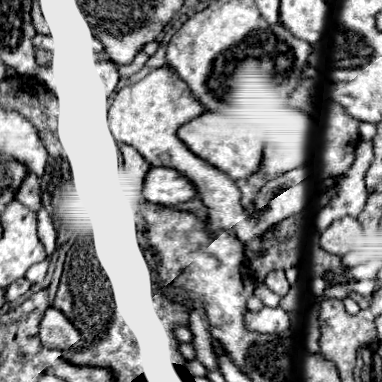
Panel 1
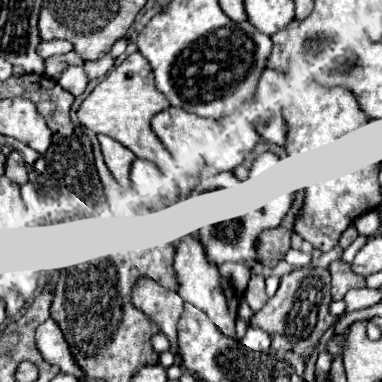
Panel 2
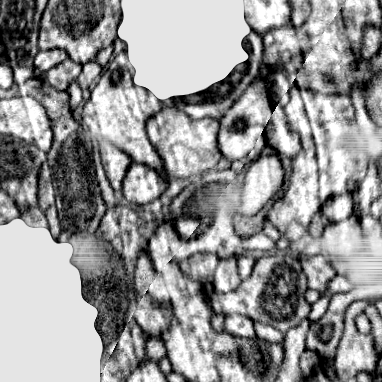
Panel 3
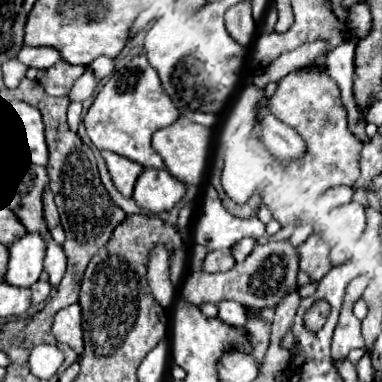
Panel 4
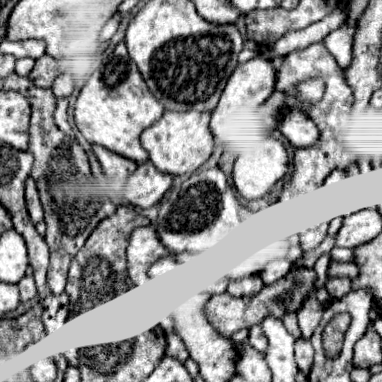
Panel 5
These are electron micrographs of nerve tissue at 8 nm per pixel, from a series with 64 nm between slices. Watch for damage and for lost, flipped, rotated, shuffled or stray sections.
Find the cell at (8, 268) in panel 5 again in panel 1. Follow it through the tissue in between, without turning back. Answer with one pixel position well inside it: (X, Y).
(18, 250)

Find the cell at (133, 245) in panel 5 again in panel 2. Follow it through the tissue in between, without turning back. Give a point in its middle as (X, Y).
(164, 307)

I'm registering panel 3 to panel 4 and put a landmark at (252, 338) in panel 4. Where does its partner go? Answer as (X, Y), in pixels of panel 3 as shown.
(265, 357)

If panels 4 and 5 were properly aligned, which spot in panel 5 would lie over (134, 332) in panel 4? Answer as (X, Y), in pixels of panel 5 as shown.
(135, 356)

